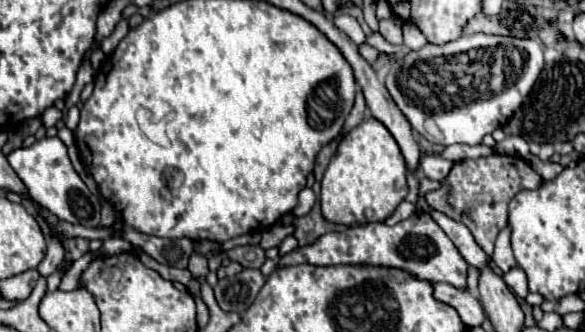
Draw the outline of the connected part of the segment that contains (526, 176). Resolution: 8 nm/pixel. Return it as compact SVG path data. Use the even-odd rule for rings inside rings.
M492 154L488 158L456 162L450 176L442 180L442 188L436 192L428 192L424 198L430 208L466 224L474 234L478 246L488 256L492 256L494 240L498 232L508 224L508 202L516 196L516 192L526 188L534 190L540 184L542 178L538 180L538 174L522 158L508 154Z

